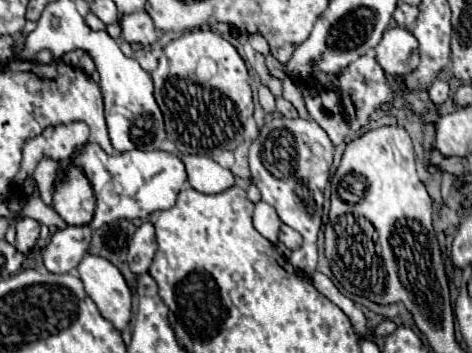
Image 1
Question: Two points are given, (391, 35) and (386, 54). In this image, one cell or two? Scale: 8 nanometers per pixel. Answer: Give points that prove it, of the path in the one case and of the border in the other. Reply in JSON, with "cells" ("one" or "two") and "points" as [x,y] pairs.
{"cells":"one","points":[[391,46]]}

